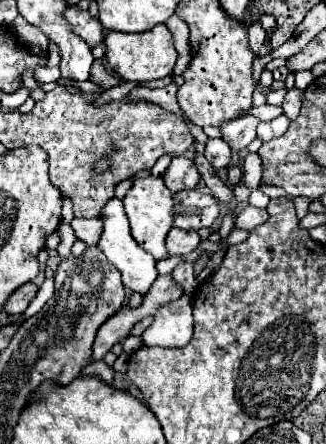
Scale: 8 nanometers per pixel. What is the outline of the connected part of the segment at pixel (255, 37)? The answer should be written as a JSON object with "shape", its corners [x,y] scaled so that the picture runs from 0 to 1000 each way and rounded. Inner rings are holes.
{"shape":[[[773,52],[761,61],[761,88],[767,88],[767,110],[779,115],[779,124],[798,119],[804,101],[810,101],[810,83],[816,83],[816,70],[804,65],[798,52]]]}

